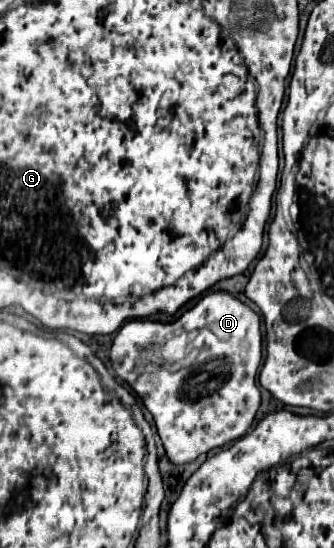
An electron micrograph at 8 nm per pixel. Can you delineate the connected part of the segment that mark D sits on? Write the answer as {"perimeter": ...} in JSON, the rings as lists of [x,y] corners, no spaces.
{"perimeter":[[[210,291],[206,293],[192,309],[188,309],[186,313],[182,313],[180,319],[172,321],[172,323],[154,323],[154,321],[128,321],[118,333],[116,333],[116,339],[112,343],[112,353],[110,353],[110,359],[112,359],[112,367],[116,371],[116,375],[120,379],[124,379],[126,383],[132,385],[132,389],[136,391],[136,395],[140,397],[140,401],[146,405],[146,409],[152,413],[154,417],[154,425],[156,425],[156,431],[164,443],[164,449],[166,449],[166,455],[170,457],[172,463],[178,463],[178,465],[184,465],[184,463],[190,463],[194,461],[196,457],[200,455],[206,455],[210,449],[216,449],[216,447],[222,447],[222,445],[228,445],[232,443],[234,439],[242,437],[248,427],[252,425],[254,421],[254,415],[260,407],[260,391],[256,387],[256,373],[258,373],[258,367],[260,367],[260,359],[262,359],[262,333],[260,333],[260,317],[250,309],[246,307],[244,303],[240,303],[236,297],[232,297],[230,293],[224,293],[224,291]]]}

